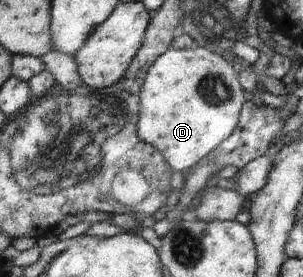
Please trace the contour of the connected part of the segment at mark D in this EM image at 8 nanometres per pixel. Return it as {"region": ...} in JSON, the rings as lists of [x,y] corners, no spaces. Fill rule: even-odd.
{"region":[[[170,48],[150,68],[141,89],[138,135],[160,151],[175,172],[193,168],[240,125],[246,98],[232,67],[208,48]]]}

